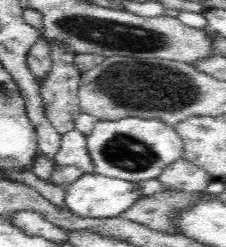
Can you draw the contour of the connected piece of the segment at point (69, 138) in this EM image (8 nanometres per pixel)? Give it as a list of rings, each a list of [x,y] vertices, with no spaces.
[[[77,129],[61,134],[61,148],[54,162],[58,166],[76,166],[85,175],[97,174],[93,160],[89,156],[86,136]]]

